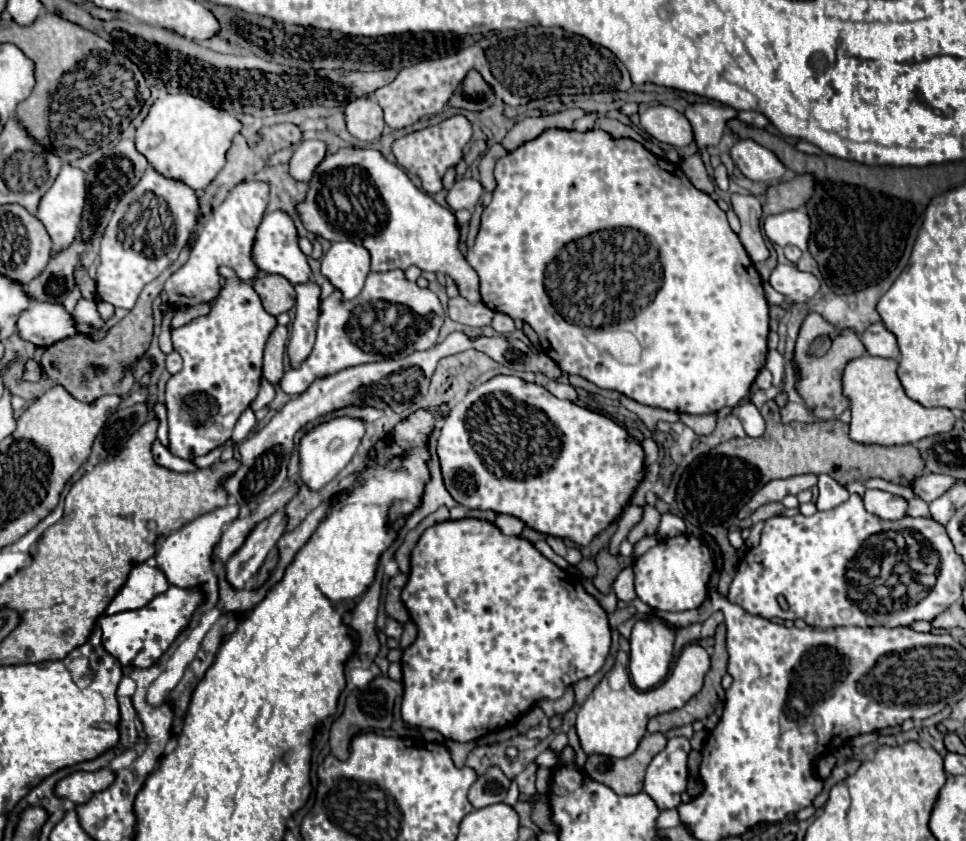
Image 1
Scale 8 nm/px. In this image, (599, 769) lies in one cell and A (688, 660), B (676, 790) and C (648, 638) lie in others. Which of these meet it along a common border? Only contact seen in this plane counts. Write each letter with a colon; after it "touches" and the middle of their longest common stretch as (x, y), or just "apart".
A: touches (619, 757)
B: touches (649, 763)
C: apart

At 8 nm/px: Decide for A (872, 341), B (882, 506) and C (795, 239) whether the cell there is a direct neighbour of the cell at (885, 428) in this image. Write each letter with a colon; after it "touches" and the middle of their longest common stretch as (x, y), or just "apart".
A: touches (882, 357)
B: apart
C: apart

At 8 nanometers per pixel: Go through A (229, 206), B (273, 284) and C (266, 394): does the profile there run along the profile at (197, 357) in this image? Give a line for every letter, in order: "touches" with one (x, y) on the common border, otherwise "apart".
A: touches (229, 267)
B: touches (262, 303)
C: touches (257, 392)

